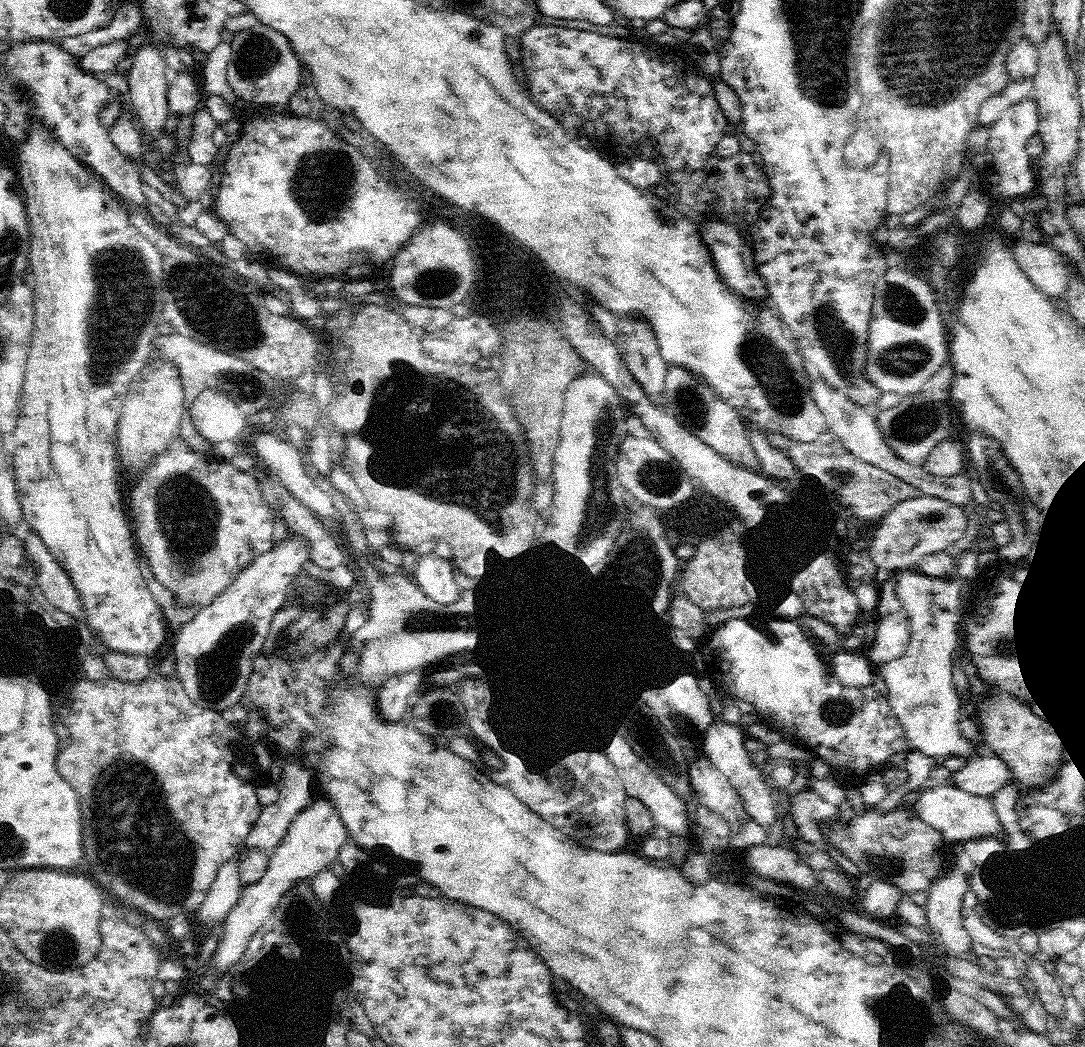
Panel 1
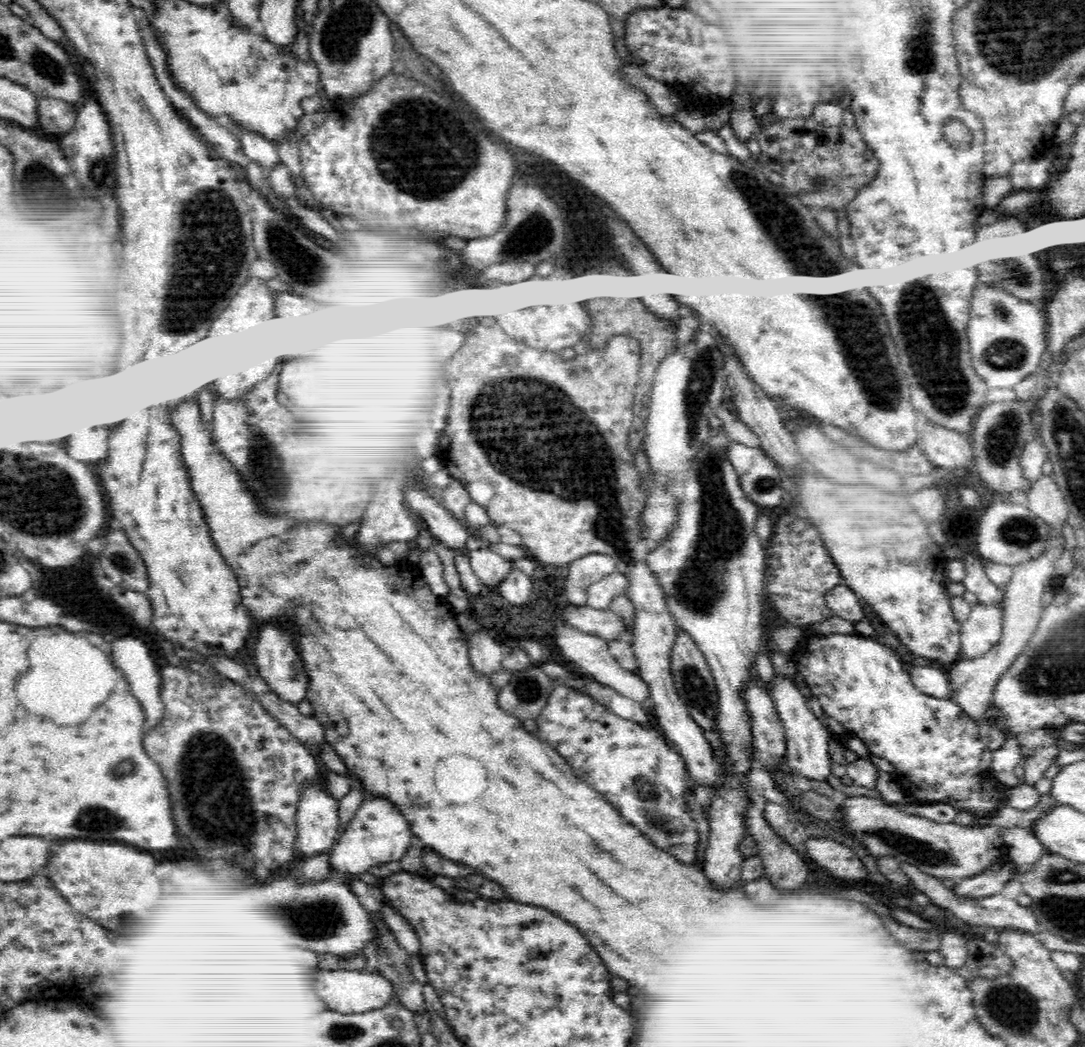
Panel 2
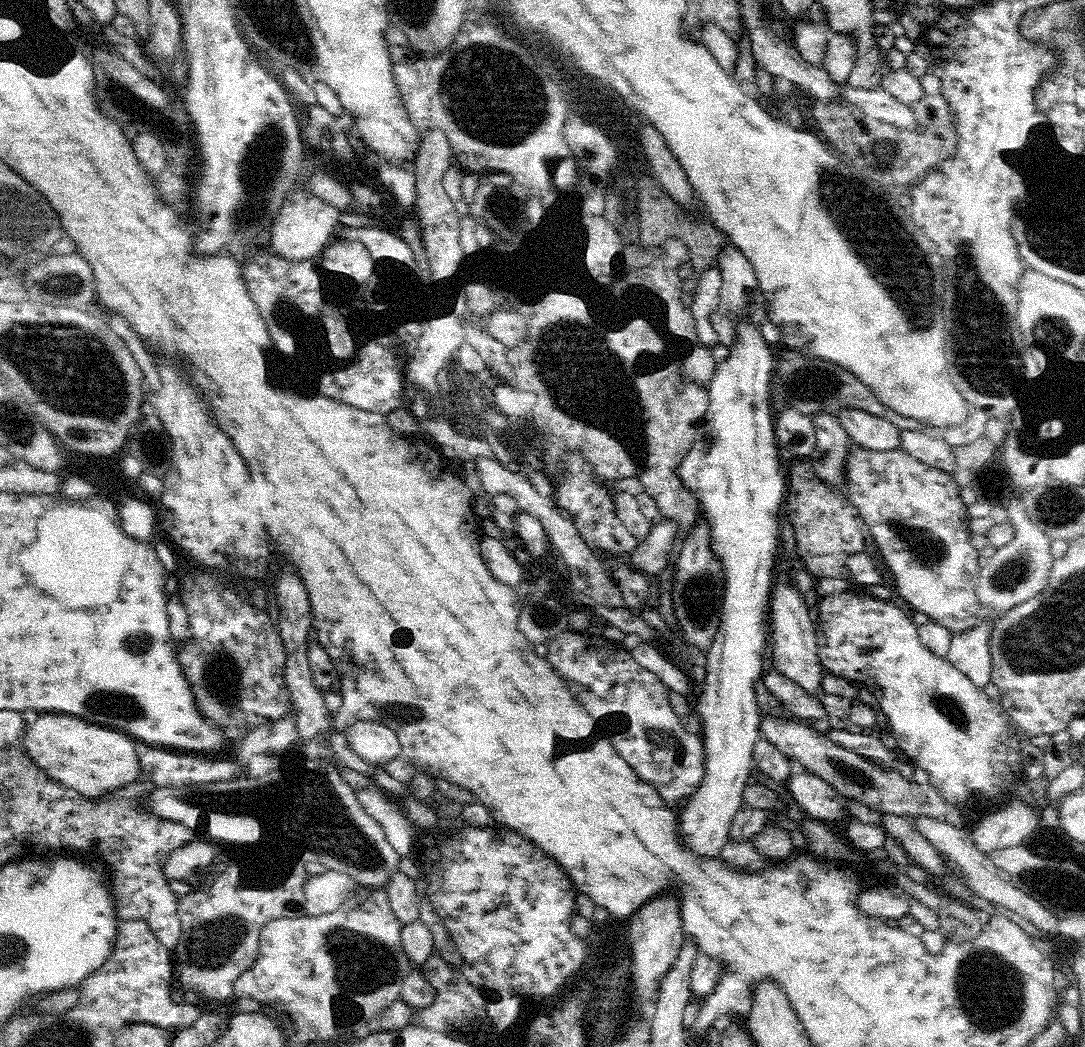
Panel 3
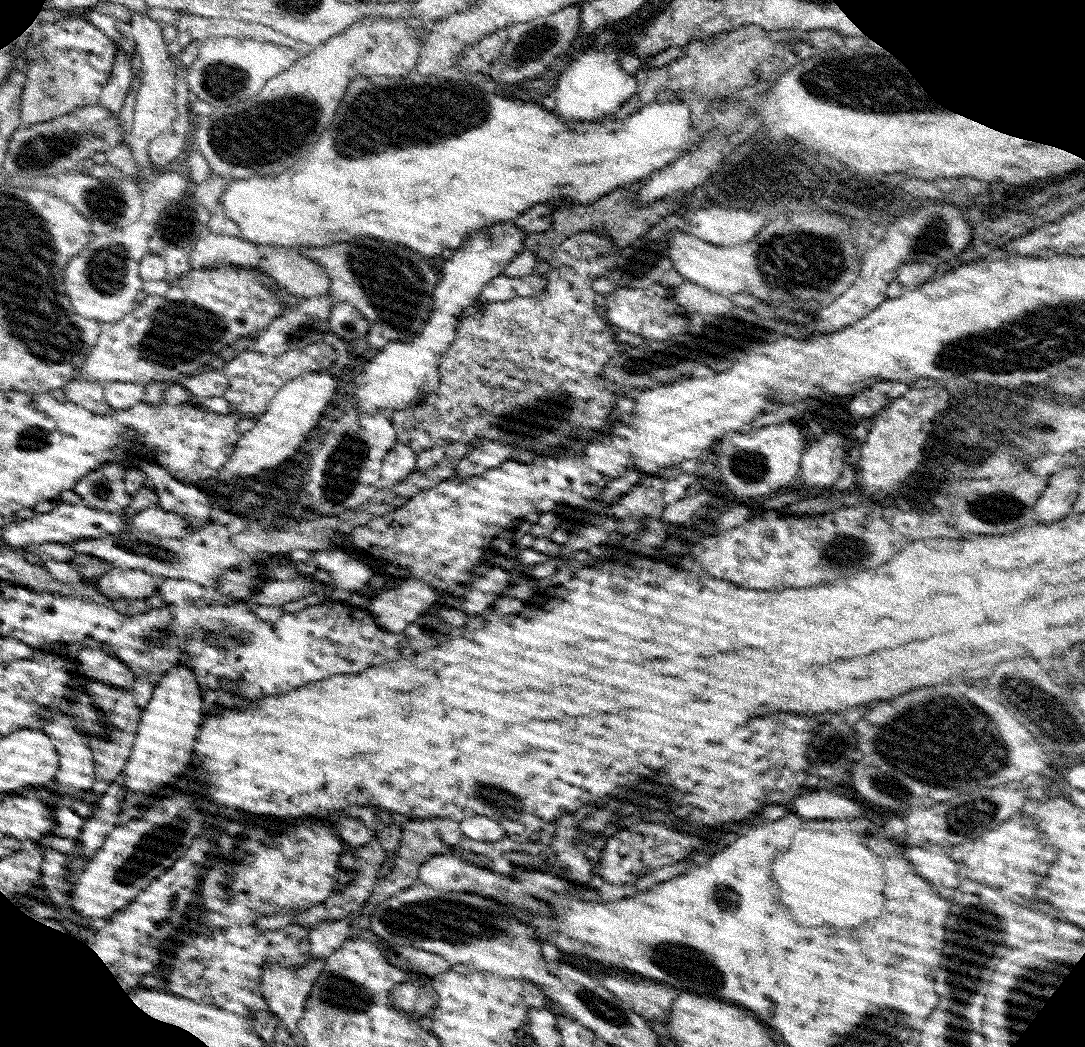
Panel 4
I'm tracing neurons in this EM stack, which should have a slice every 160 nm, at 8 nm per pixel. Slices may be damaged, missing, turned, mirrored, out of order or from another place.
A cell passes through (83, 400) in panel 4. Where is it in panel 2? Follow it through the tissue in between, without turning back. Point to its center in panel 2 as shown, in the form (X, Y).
(970, 684)

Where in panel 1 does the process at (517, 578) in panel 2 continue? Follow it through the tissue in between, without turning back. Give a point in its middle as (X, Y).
(436, 576)

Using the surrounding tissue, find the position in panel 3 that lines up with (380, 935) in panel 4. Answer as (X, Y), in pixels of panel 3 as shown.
(382, 890)

